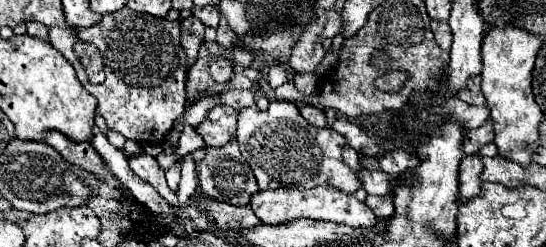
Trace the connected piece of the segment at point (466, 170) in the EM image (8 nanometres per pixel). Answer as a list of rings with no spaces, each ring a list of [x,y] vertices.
[[[469,155],[461,159],[459,165],[459,197],[457,203],[467,203],[477,197],[481,189],[481,159],[479,155]]]

